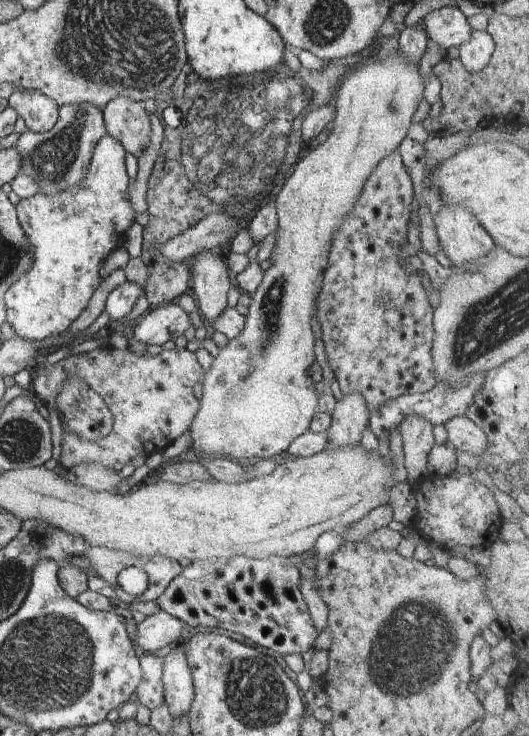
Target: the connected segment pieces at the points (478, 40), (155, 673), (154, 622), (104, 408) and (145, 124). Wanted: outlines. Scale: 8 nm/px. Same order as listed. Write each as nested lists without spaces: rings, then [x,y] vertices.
[[[472,31],[468,42],[458,47],[459,59],[466,72],[472,74],[482,70],[494,52],[495,44],[487,31]]]
[[[154,654],[140,655],[142,682],[135,690],[135,701],[151,711],[165,704],[163,695],[163,668],[165,658]]]
[[[159,611],[147,616],[137,624],[133,634],[138,650],[160,650],[178,642],[184,628],[183,621],[166,611]]]
[[[72,376],[57,396],[57,408],[62,414],[62,424],[78,433],[83,439],[99,441],[113,429],[113,414],[104,399],[85,382]]]
[[[127,96],[112,99],[103,108],[107,133],[137,158],[151,143],[151,120],[142,102]]]

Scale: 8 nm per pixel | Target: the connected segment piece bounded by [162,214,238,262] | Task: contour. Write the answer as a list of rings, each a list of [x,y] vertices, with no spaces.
[[[211,214],[204,217],[186,232],[176,235],[163,245],[162,252],[171,261],[192,261],[194,256],[206,250],[225,252],[236,236],[238,223],[227,214]]]

